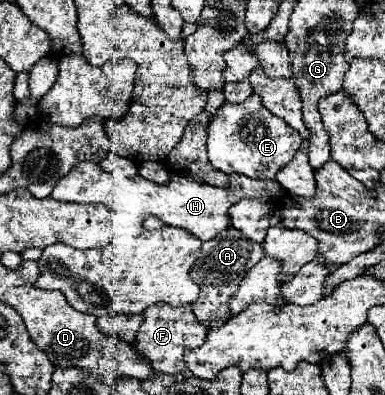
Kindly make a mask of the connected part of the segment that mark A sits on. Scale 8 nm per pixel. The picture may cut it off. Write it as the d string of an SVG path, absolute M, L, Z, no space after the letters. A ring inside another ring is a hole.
M229 226L225 232L219 232L213 240L207 240L201 244L201 254L195 260L193 270L191 270L193 282L201 288L199 298L191 304L197 322L201 322L207 328L219 328L219 326L223 326L225 320L231 318L229 298L237 292L237 286L239 286L241 278L245 276L245 270L249 270L249 266L255 266L257 258L261 258L261 256L263 256L261 244L245 238L233 226Z

